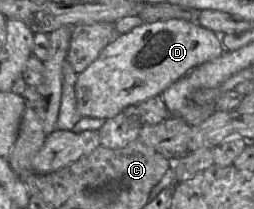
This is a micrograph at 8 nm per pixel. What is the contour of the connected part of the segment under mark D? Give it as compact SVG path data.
M171 18L144 22L120 34L77 75L73 87L78 111L82 117L103 120L114 117L130 105L162 95L165 89L191 70L224 52L218 34L196 21Z

